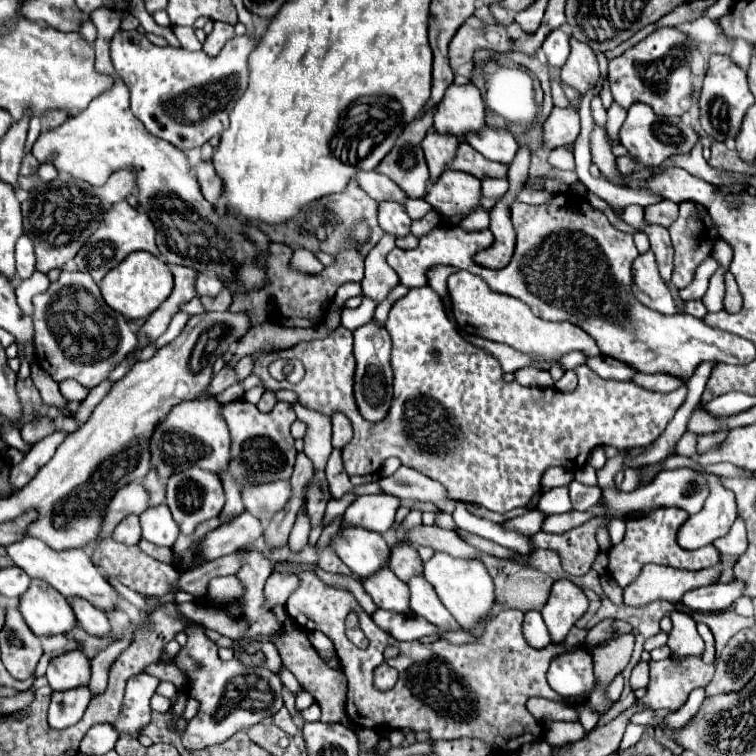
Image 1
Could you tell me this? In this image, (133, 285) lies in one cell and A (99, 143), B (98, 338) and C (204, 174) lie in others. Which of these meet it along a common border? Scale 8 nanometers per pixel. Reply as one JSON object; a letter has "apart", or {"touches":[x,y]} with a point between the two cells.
{"A":{"touches":[165,260]},"B":{"touches":[110,306]},"C":"apart"}

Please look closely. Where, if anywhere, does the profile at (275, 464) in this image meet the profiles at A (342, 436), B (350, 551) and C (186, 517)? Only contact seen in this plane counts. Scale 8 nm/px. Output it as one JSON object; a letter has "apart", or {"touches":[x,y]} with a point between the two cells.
{"A":"apart","B":"apart","C":{"touches":[223,493]}}

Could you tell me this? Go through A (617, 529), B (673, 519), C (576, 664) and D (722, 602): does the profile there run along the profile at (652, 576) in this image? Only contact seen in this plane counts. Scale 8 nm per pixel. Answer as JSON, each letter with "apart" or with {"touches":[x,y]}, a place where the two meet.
{"A":"apart","B":{"touches":[669,566]},"C":"apart","D":{"touches":[696,588]}}

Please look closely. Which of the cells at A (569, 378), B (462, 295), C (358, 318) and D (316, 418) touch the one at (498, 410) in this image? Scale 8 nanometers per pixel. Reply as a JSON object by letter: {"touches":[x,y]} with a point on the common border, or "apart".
{"A":{"touches":[572,390]},"B":{"touches":[460,331]},"C":{"touches":[346,328]},"D":{"touches":[313,410]}}

